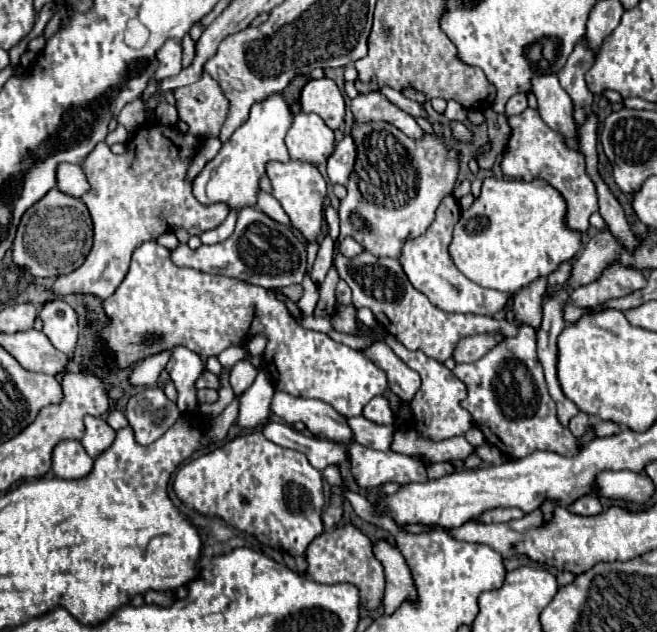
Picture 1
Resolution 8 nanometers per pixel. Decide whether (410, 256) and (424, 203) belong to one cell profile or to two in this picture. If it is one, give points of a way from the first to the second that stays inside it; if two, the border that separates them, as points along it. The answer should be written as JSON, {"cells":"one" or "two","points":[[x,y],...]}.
{"cells":"two","points":[[398,258],[402,244],[405,244],[406,240],[423,235],[429,228],[429,225],[435,220],[436,210],[441,201],[447,195],[452,194]]}

